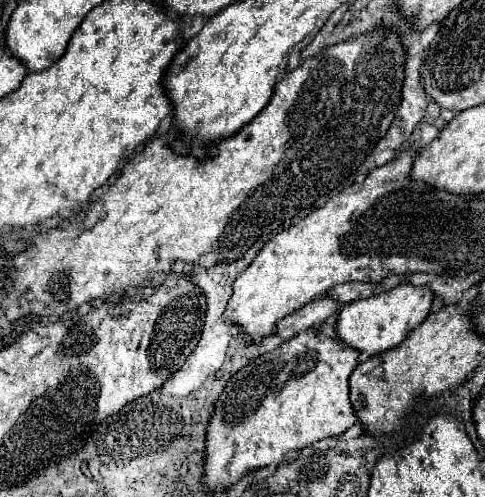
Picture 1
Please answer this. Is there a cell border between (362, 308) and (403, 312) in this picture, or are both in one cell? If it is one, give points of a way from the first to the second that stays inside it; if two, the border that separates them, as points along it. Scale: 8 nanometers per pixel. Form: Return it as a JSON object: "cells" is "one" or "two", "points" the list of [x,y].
{"cells":"one","points":[[383,310]]}

